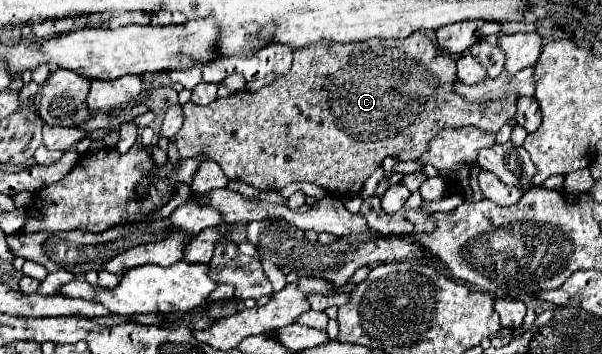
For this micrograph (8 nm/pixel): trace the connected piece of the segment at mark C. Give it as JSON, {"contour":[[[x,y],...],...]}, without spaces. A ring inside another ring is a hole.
{"contour":[[[422,31],[412,33],[406,39],[372,39],[372,41],[362,41],[362,43],[348,43],[348,45],[312,45],[312,49],[300,49],[294,53],[294,63],[292,69],[288,71],[288,75],[280,77],[278,81],[274,81],[272,85],[262,87],[256,93],[246,93],[240,91],[236,95],[230,95],[226,99],[218,99],[210,105],[194,105],[194,103],[186,103],[182,107],[182,115],[184,115],[184,125],[182,129],[176,133],[174,143],[178,147],[180,159],[188,159],[188,157],[208,157],[212,161],[216,161],[224,175],[230,181],[244,181],[260,191],[282,191],[288,183],[294,181],[310,181],[314,185],[324,187],[328,193],[338,193],[338,199],[348,199],[360,193],[364,181],[374,173],[376,167],[382,165],[382,161],[388,155],[396,155],[400,157],[400,161],[414,161],[416,157],[420,157],[420,153],[424,153],[424,147],[428,147],[428,141],[446,127],[464,127],[464,125],[474,125],[480,127],[484,131],[496,133],[510,117],[514,117],[516,111],[516,97],[510,97],[502,103],[488,103],[488,105],[478,105],[478,103],[468,103],[460,97],[456,97],[450,91],[450,83],[456,79],[456,59],[448,53],[444,53],[444,49],[440,49],[432,39],[428,39]]]}

